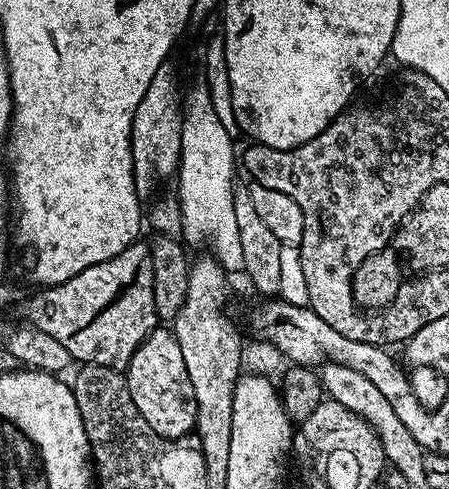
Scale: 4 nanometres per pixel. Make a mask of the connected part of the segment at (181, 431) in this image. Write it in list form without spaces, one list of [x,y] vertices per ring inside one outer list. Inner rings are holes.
[[[166,327],[153,329],[140,347],[132,355],[124,370],[126,386],[136,403],[136,411],[144,415],[144,423],[156,431],[156,435],[169,441],[178,441],[195,432],[196,395],[192,391],[192,379],[184,367],[184,354],[180,352],[180,343],[173,331]]]

